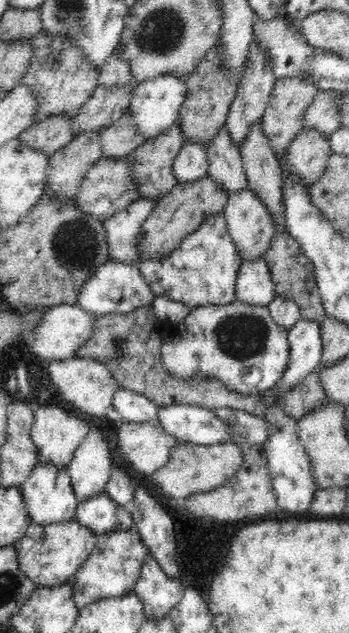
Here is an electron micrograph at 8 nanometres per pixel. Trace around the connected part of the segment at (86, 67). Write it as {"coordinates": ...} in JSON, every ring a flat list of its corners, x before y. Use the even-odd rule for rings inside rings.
{"coordinates":[[42,30,31,38,31,42,33,57,22,85,36,95,38,110,34,122,39,124,39,120,49,116,75,118,98,86,98,69,90,64,78,46,67,44,63,35,49,35]]}

